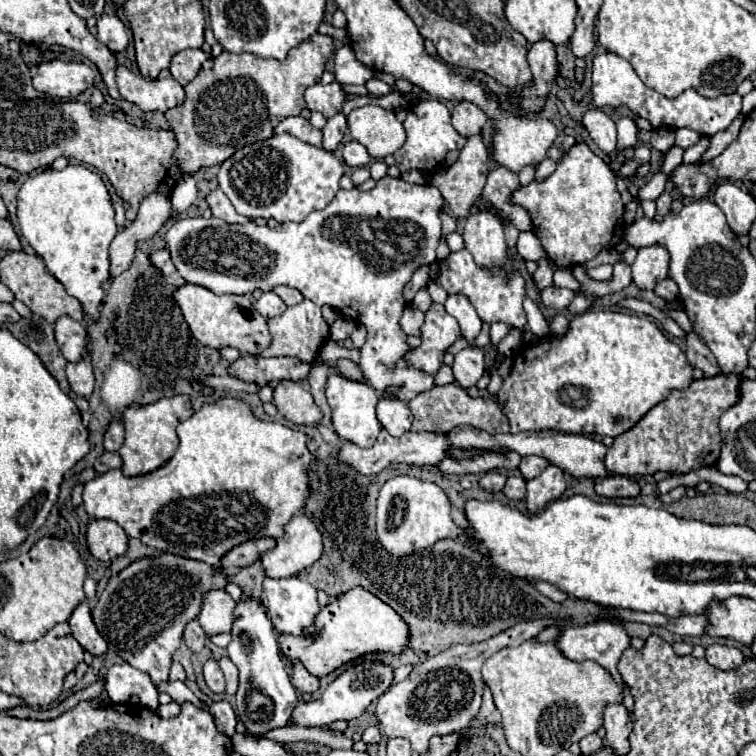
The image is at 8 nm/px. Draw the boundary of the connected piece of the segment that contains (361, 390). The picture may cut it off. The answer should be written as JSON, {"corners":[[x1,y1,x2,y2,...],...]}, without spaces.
{"corners":[[332,372,328,376,328,384,326,384,326,398,328,404,332,408,332,426,334,432,344,438,350,440,354,444,358,444,360,448,370,448,376,442,376,436,380,434,382,426,376,418,376,404,378,404,378,396,374,392,374,388,366,382,350,382,344,380,338,372]]}

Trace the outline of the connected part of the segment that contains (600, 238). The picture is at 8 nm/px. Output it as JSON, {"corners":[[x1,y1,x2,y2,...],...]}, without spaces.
{"corners":[[584,142,574,144,548,178,516,188,510,194,510,202,530,214,534,234,558,268,584,264,598,256,600,250,612,250,624,240,624,202,616,188,616,176]]}

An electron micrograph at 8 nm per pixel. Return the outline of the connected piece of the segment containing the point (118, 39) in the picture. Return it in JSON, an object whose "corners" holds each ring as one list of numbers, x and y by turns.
{"corners":[[102,16,96,24,98,28,98,40,104,42,112,52,122,52,128,46,128,34,126,26,116,16]]}

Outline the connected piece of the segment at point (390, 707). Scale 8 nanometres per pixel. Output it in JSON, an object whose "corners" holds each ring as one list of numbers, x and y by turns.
{"corners":[[532,620,524,624,516,624,502,634,478,642,478,644,454,644,448,650,428,658,420,666,408,674,406,680,394,684,388,692,384,692,374,706,374,714,380,722,380,728,388,738,406,738,412,744,414,752,424,752,428,748,428,740,434,734,444,732,460,732,468,728,468,724,476,718,482,704,482,664,486,658,496,654,506,646,518,646,526,640,532,640,538,632,550,626,552,620]]}

